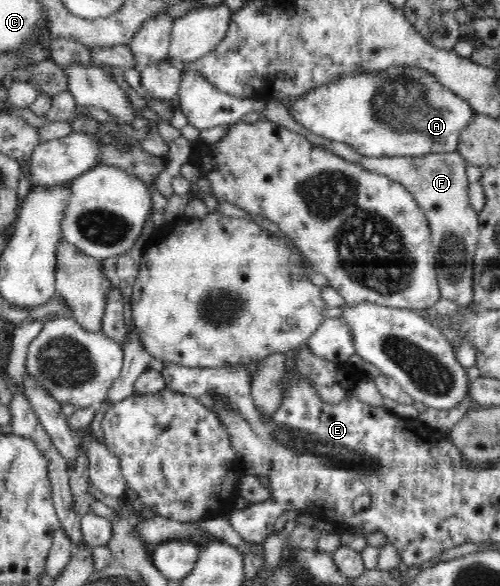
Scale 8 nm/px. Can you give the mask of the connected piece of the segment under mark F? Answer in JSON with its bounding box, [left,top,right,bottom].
[261,101,480,306]

